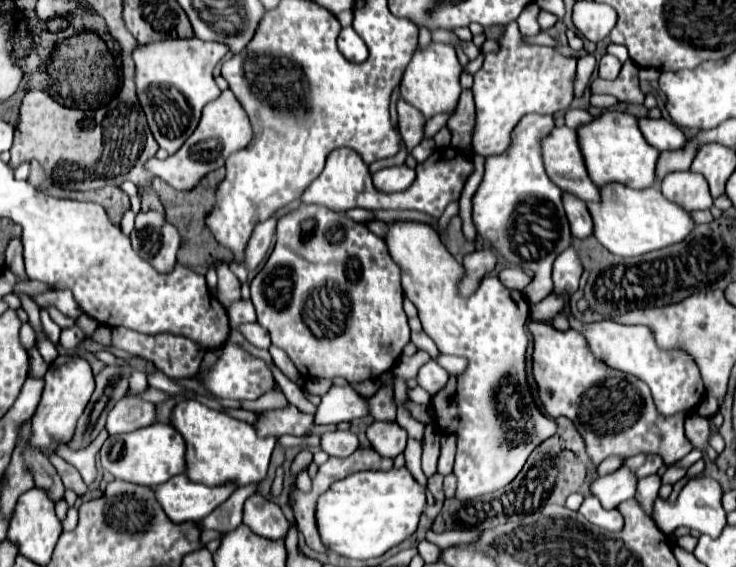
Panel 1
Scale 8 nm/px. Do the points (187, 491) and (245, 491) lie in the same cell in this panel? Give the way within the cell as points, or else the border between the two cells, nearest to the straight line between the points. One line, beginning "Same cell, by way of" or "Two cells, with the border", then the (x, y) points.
Two cells, with the border (198, 523), (208, 514), (211, 514), (220, 504), (228, 500), (237, 487)

